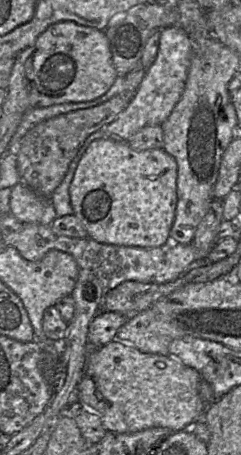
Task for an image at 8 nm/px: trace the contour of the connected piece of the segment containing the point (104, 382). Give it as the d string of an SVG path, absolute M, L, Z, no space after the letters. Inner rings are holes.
M115 339L89 352L77 400L99 415L107 432L132 434L154 427L181 431L202 420L206 410L199 395L201 380L198 371L169 355L144 353Z

